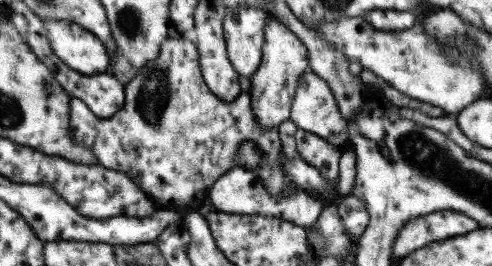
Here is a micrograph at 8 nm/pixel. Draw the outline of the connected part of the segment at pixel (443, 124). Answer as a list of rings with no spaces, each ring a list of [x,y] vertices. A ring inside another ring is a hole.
[[[403,107],[399,108],[398,112],[402,118],[409,116],[419,125],[424,125],[425,127],[430,127],[431,129],[444,133],[447,139],[455,143],[455,145],[459,145],[459,149],[463,149],[463,151],[467,151],[467,153],[471,151],[473,143],[459,131],[459,127],[457,127],[457,123],[455,123],[455,118],[449,117],[449,114],[443,114],[441,117],[431,117],[418,111],[407,111]]]

